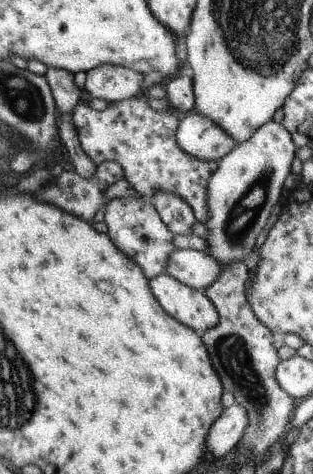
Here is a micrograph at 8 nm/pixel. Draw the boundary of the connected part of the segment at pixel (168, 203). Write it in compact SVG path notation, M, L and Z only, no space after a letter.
M158 191L151 197L151 202L161 219L161 222L170 230L171 234L189 234L196 218L180 198L173 193Z

